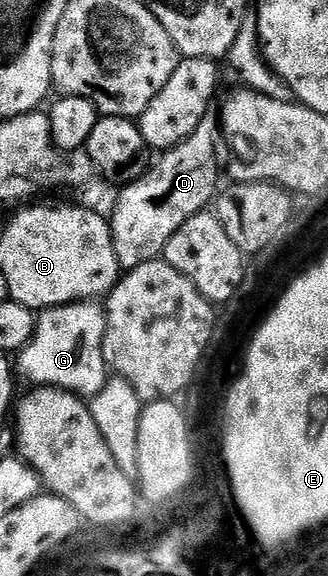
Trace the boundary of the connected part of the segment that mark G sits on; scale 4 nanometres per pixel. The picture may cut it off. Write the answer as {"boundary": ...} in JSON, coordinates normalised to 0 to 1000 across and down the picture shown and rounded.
{"boundary":[[[290,523],[213,526],[116,542],[101,585],[52,616],[55,656],[85,658],[85,667],[113,672],[180,672],[244,689],[308,682],[332,656],[314,618],[323,556],[323,538]]]}

